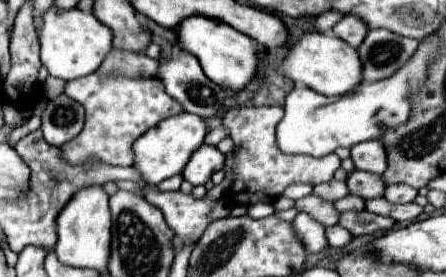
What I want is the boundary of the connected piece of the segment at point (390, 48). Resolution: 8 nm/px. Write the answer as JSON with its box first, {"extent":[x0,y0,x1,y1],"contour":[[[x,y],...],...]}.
{"extent":[358,28,418,82],"contour":[[[384,28],[370,30],[358,48],[364,64],[364,82],[376,82],[400,70],[416,52],[418,40],[394,34]]]}

